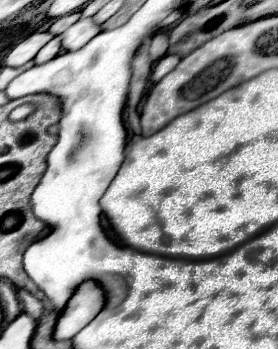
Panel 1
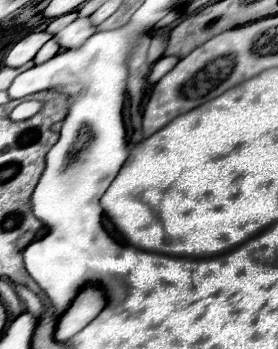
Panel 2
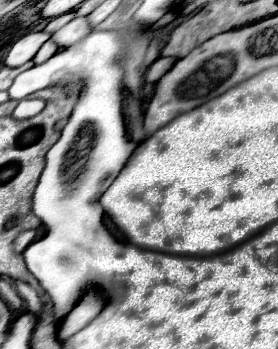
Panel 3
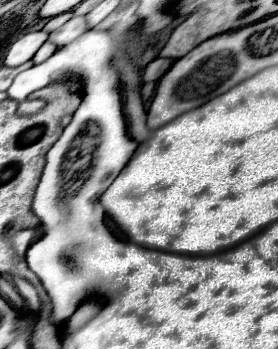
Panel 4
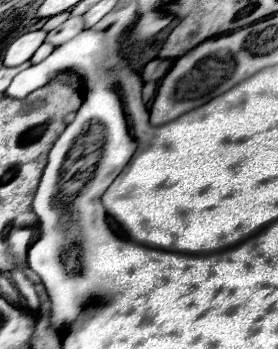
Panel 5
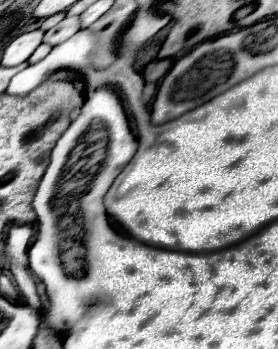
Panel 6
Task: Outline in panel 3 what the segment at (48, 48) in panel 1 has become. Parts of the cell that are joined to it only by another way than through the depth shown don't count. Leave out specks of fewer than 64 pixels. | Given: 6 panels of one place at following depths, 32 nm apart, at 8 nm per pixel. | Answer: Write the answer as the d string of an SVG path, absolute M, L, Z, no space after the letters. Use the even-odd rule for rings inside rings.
M48 40L48 42L38 50L38 54L32 58L32 62L34 62L34 64L46 62L50 56L54 56L54 52L58 52L58 46L56 46L52 40Z

